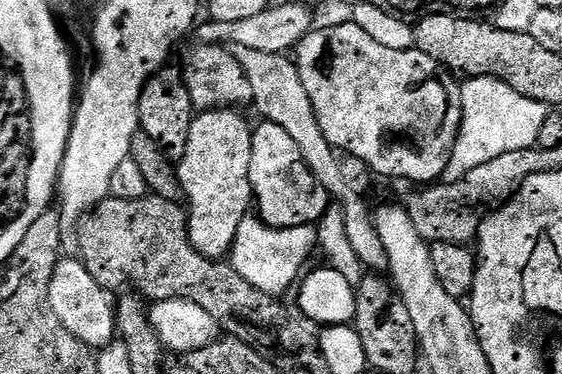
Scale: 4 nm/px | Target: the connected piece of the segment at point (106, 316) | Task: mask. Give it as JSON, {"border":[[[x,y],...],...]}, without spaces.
{"border":[[[81,258],[59,259],[52,273],[48,297],[52,305],[52,313],[60,317],[60,325],[64,325],[64,329],[68,329],[68,333],[72,333],[72,337],[80,340],[85,347],[101,349],[115,342],[118,330],[115,296],[105,291],[96,281],[96,277],[88,273],[86,264]]]}

